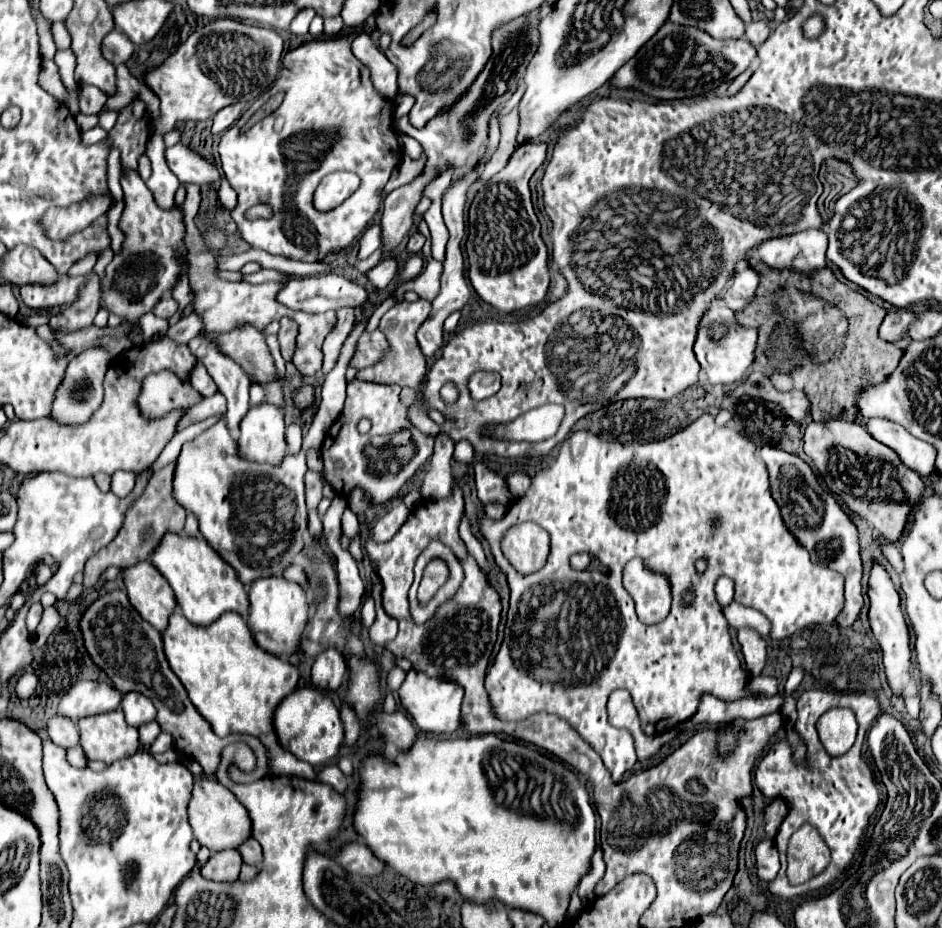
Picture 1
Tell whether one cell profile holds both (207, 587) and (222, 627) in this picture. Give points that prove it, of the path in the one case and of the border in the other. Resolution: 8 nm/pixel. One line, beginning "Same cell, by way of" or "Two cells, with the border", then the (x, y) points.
Two cells, with the border (177, 610), (192, 625), (197, 626), (209, 625), (217, 620), (221, 614), (228, 611), (236, 612), (246, 619)

